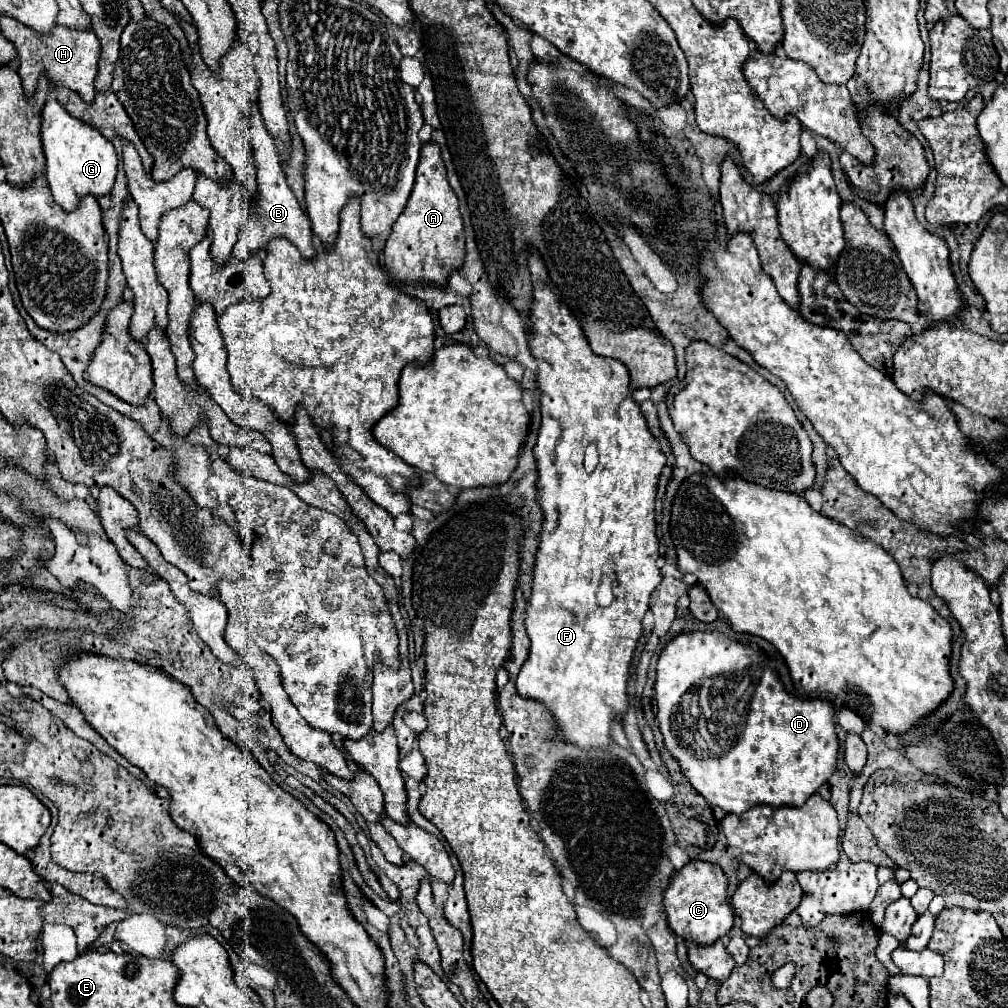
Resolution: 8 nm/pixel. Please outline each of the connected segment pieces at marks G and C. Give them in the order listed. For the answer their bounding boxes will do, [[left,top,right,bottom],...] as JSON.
[[41,100,117,210],[663,860,733,946]]

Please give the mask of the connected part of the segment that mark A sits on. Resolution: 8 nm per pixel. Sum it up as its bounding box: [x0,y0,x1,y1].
[383,140,465,286]

